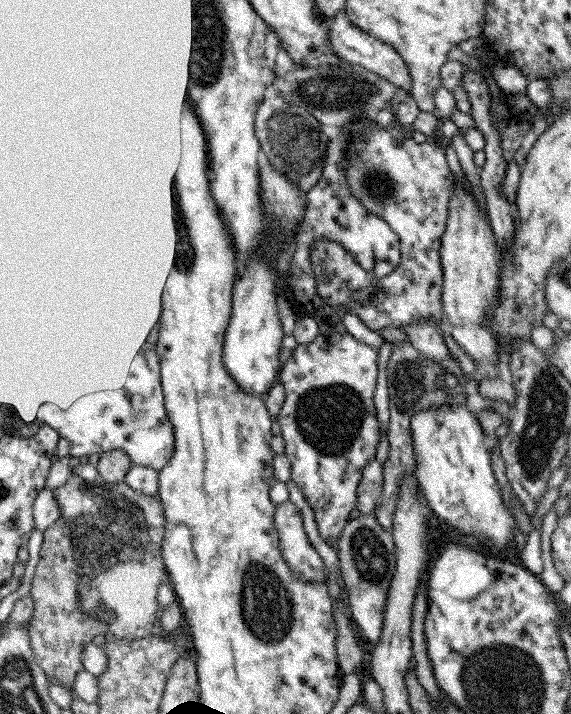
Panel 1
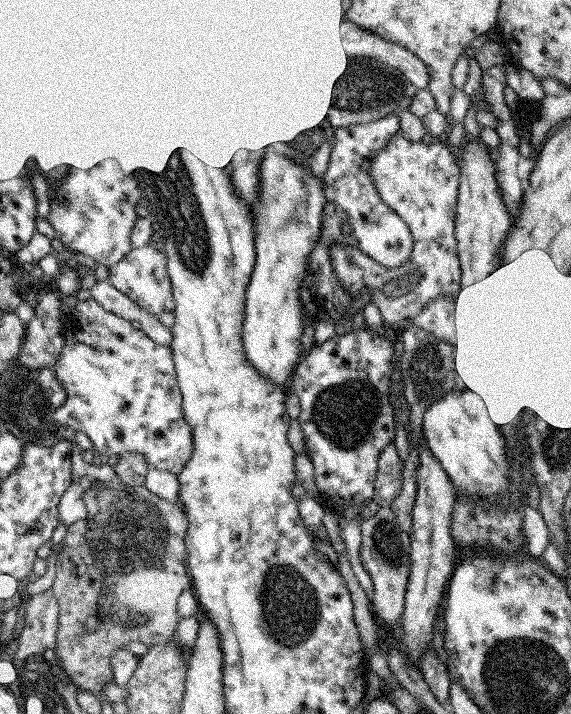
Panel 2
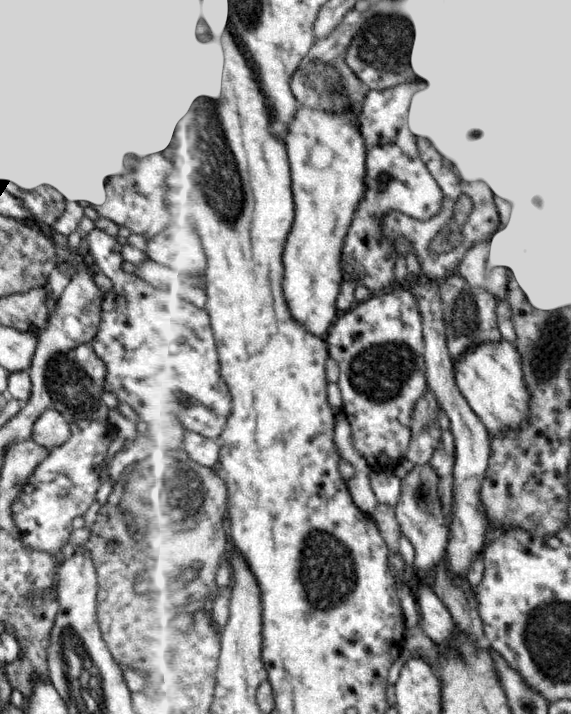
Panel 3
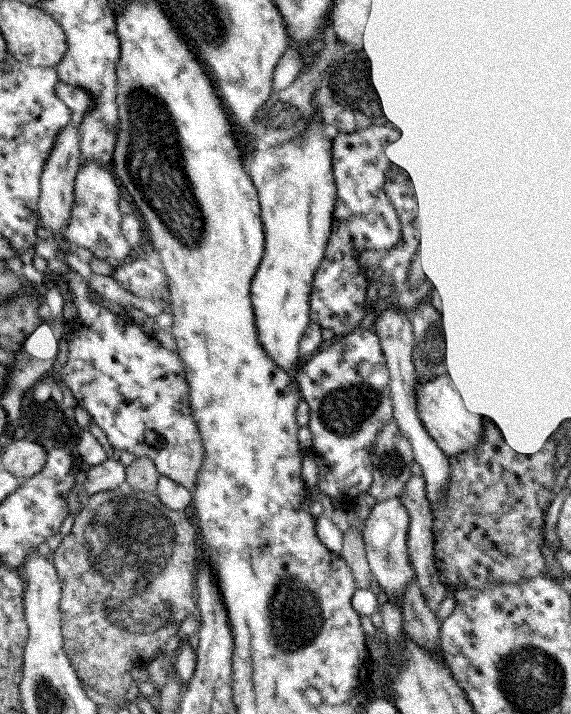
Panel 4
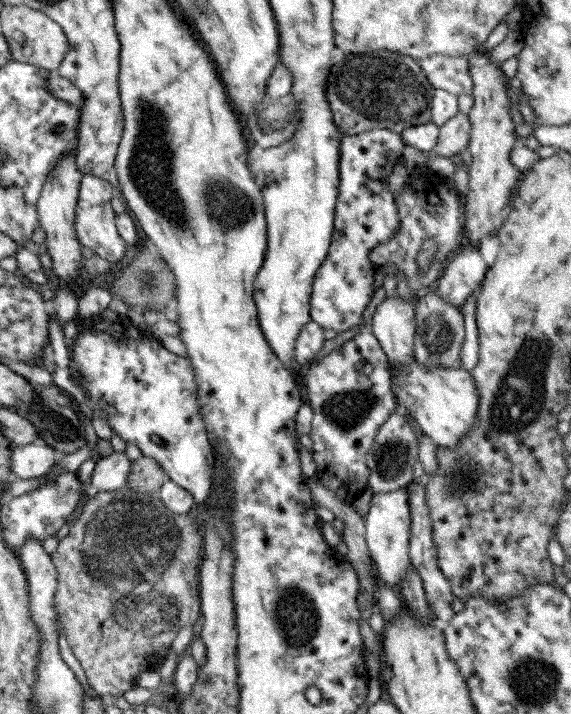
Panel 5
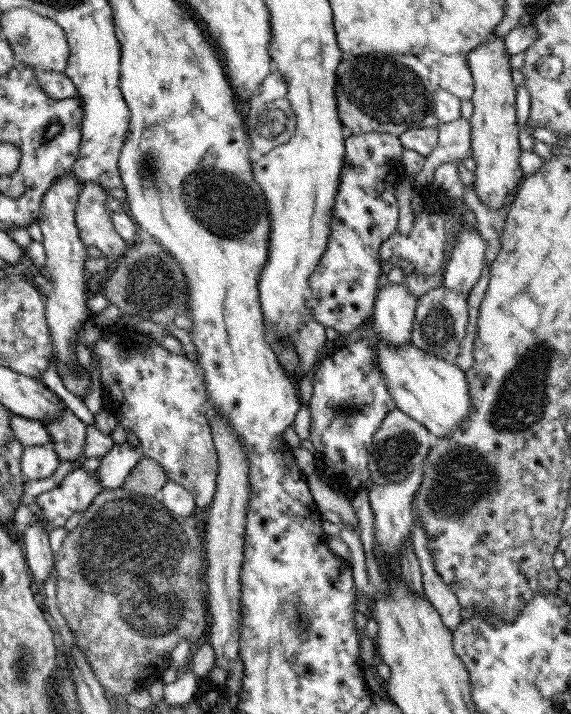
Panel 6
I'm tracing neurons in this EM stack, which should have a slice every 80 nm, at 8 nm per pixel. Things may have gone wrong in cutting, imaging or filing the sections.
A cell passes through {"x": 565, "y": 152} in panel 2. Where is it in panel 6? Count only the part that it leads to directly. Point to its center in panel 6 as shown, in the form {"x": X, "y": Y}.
{"x": 494, "y": 494}

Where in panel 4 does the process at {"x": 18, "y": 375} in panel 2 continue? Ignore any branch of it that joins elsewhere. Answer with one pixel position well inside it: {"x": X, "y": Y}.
{"x": 48, "y": 413}

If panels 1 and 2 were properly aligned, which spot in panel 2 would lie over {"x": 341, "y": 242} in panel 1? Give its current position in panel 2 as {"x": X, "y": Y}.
{"x": 352, "y": 238}

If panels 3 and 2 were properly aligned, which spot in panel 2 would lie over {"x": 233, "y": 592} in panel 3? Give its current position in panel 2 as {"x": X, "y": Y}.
{"x": 199, "y": 632}

